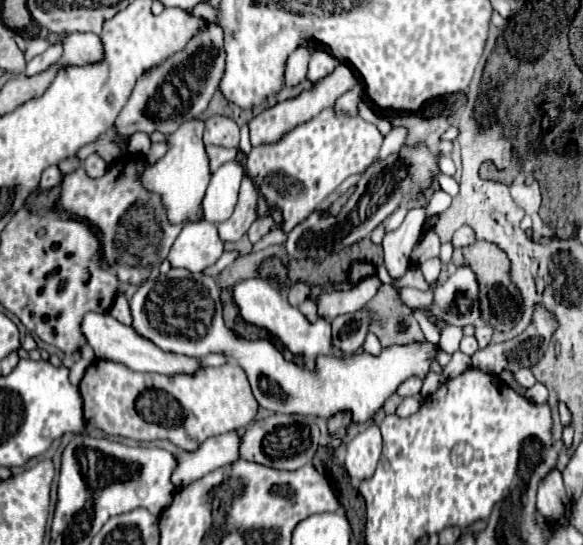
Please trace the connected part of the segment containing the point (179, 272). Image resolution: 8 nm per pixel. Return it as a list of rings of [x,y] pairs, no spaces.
[[[171,269],[155,281],[145,281],[135,291],[135,307],[131,307],[133,329],[143,339],[149,339],[161,351],[205,357],[209,353],[223,353],[235,361],[249,377],[253,395],[259,407],[285,415],[309,415],[331,419],[333,415],[349,415],[349,427],[369,423],[379,413],[385,401],[397,393],[401,383],[409,377],[425,377],[431,363],[437,361],[439,345],[431,341],[413,341],[407,345],[383,347],[379,355],[359,353],[347,357],[321,355],[315,359],[315,369],[285,361],[281,351],[265,341],[249,341],[229,329],[223,321],[223,305],[219,299],[219,285],[213,277],[191,273],[185,269]]]

